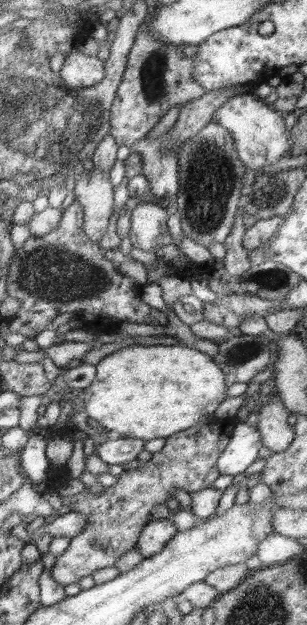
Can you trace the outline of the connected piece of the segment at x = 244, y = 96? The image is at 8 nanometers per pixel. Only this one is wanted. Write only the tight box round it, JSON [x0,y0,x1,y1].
[212,91,291,170]

